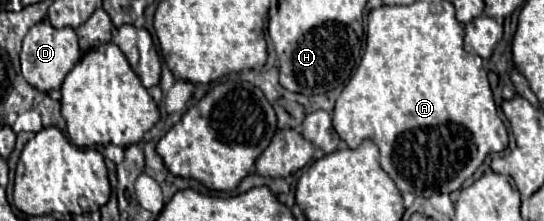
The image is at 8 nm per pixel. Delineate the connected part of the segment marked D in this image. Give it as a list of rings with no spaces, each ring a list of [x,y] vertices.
[[[48,19],[36,23],[28,35],[24,37],[22,53],[20,53],[20,63],[22,63],[22,75],[30,85],[34,85],[40,91],[50,91],[50,89],[60,89],[62,79],[74,69],[78,59],[82,57],[80,47],[78,47],[78,37],[72,27],[64,29],[54,29]]]

